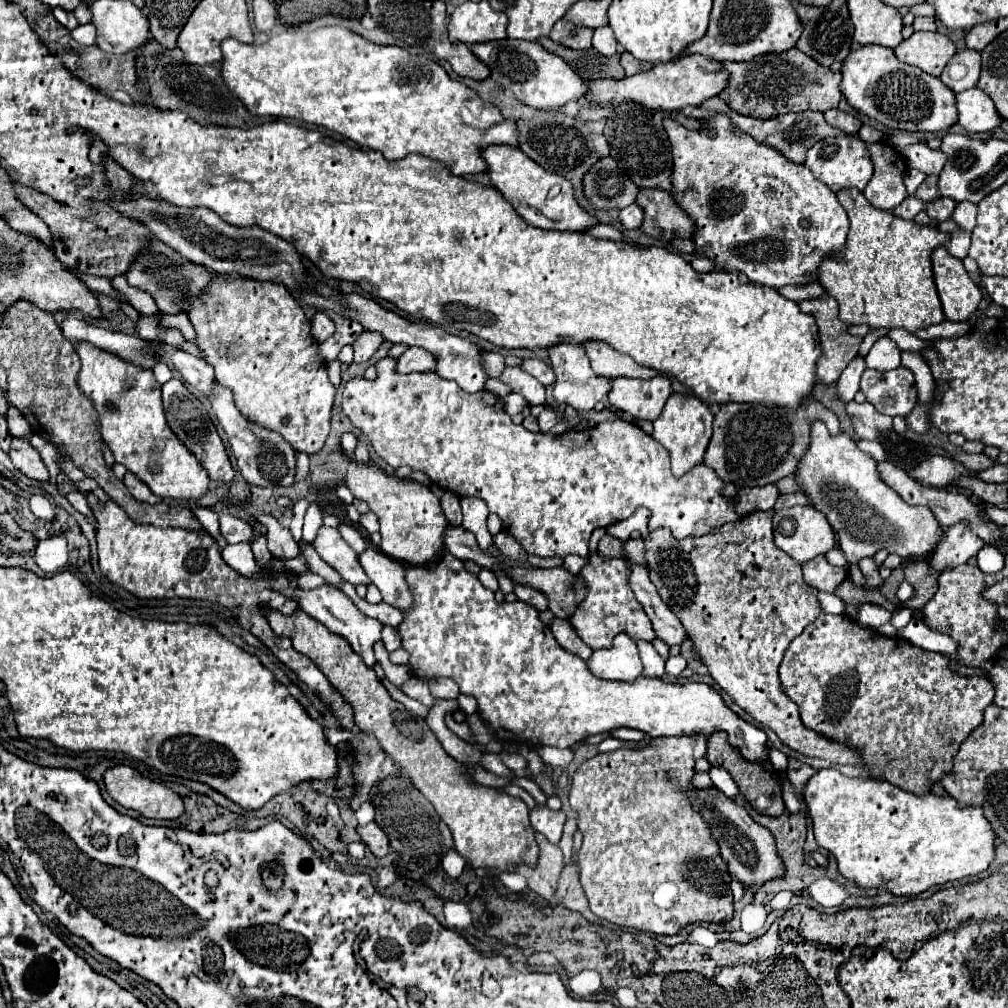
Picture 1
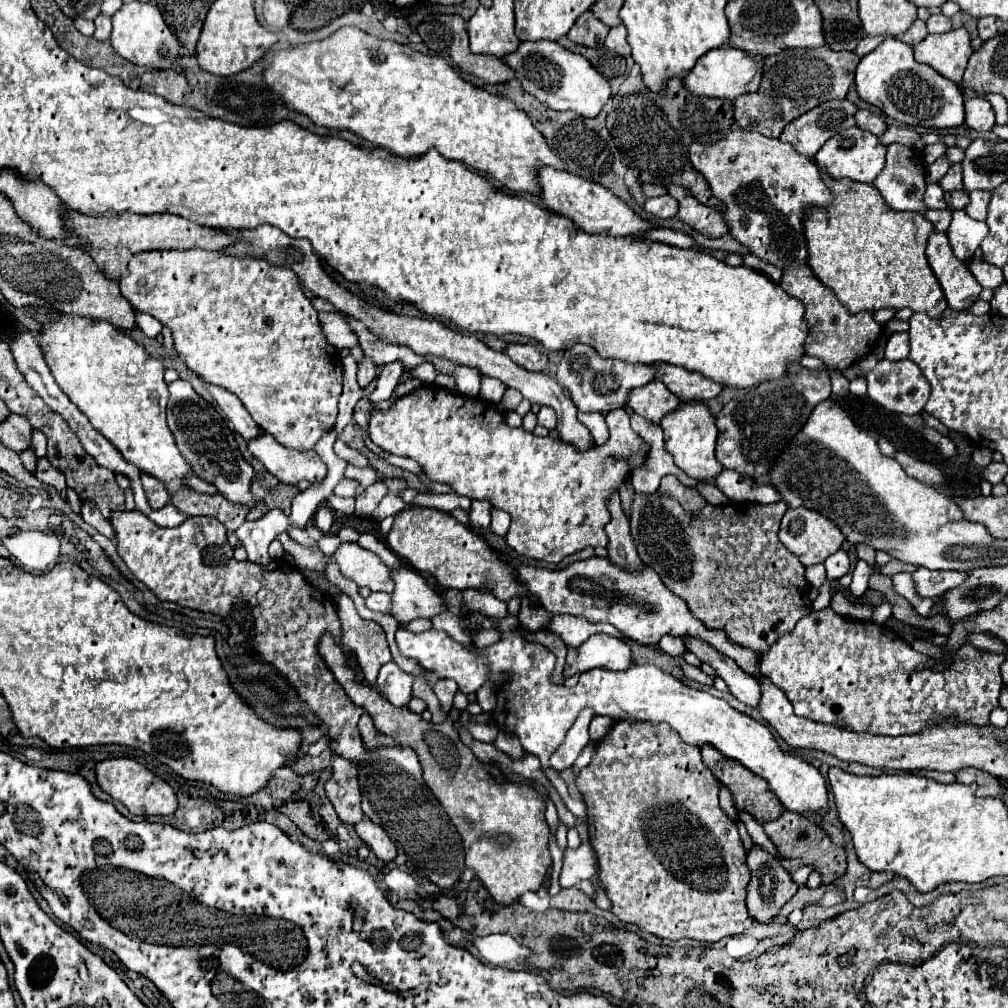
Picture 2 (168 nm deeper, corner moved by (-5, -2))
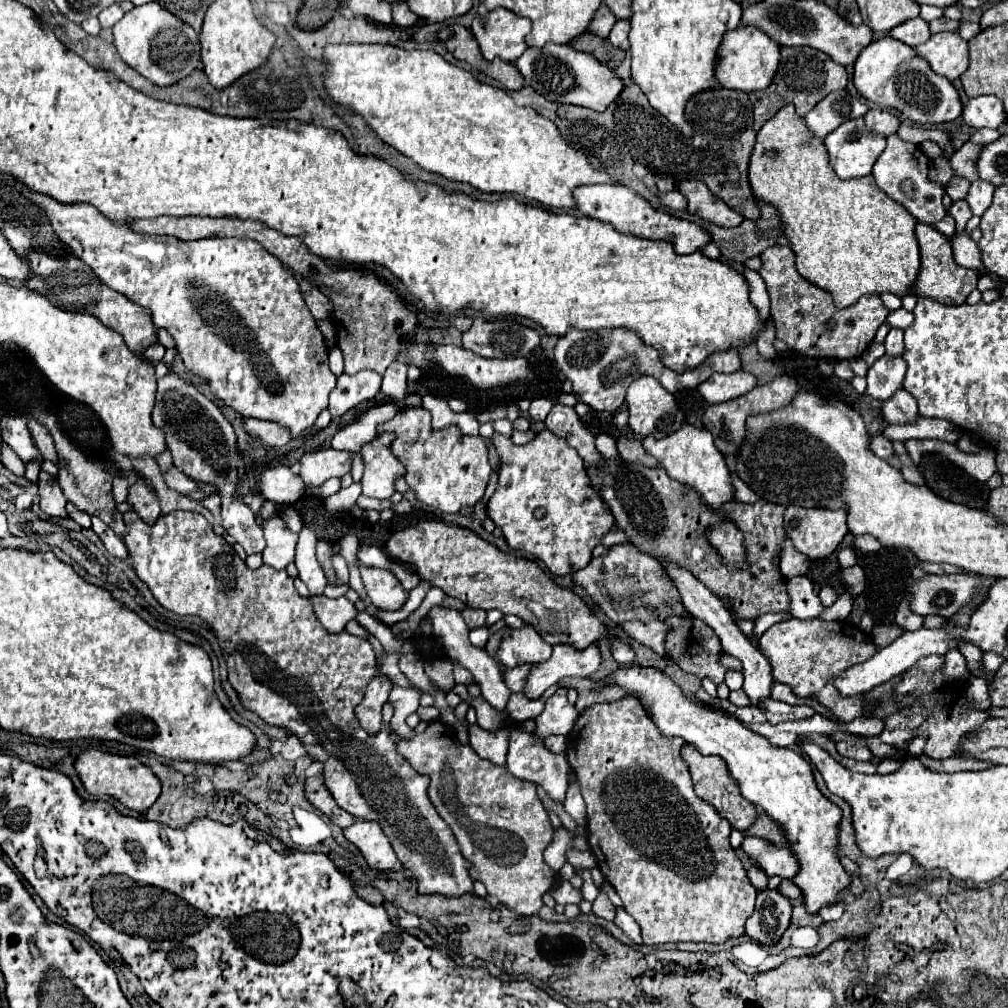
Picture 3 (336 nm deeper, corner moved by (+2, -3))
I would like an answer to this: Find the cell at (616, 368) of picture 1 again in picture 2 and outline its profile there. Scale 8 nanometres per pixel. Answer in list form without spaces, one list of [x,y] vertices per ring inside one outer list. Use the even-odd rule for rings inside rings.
[[[653,363],[655,379],[663,381],[671,393],[675,393],[683,403],[685,401],[707,401],[721,393],[721,385],[713,385],[707,377],[701,377],[699,373],[689,373],[687,369],[681,369],[677,365],[665,365],[665,363]]]

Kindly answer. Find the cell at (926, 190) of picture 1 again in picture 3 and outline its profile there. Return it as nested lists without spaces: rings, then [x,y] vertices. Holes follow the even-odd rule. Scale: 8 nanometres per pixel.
[[[964,142],[964,146],[960,150],[956,150],[950,158],[952,170],[954,174],[962,174],[964,178],[968,178],[970,182],[978,180],[978,170],[976,170],[976,158],[982,152],[984,144],[974,144],[974,142]]]

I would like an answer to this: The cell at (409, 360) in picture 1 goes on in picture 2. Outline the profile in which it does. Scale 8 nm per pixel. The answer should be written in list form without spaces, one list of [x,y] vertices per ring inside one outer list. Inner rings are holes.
[[[399,361],[387,363],[385,369],[383,369],[383,373],[379,375],[377,389],[373,391],[373,395],[369,395],[369,399],[371,399],[371,401],[383,401],[383,399],[389,399],[391,393],[393,393],[393,389],[395,389],[395,385],[397,385],[397,381],[399,381],[399,377],[403,375],[403,371],[405,371],[403,363],[399,363]]]

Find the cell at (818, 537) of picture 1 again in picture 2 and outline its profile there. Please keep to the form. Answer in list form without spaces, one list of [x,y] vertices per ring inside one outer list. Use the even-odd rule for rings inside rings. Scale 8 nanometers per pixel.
[[[805,507],[787,509],[781,521],[779,539],[805,567],[825,563],[843,543],[843,535],[833,521]]]

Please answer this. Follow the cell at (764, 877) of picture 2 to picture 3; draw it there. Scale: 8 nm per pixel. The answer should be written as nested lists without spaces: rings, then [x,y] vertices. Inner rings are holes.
[[[778,890],[758,892],[756,910],[746,922],[746,936],[762,946],[776,946],[790,926],[790,900]]]

